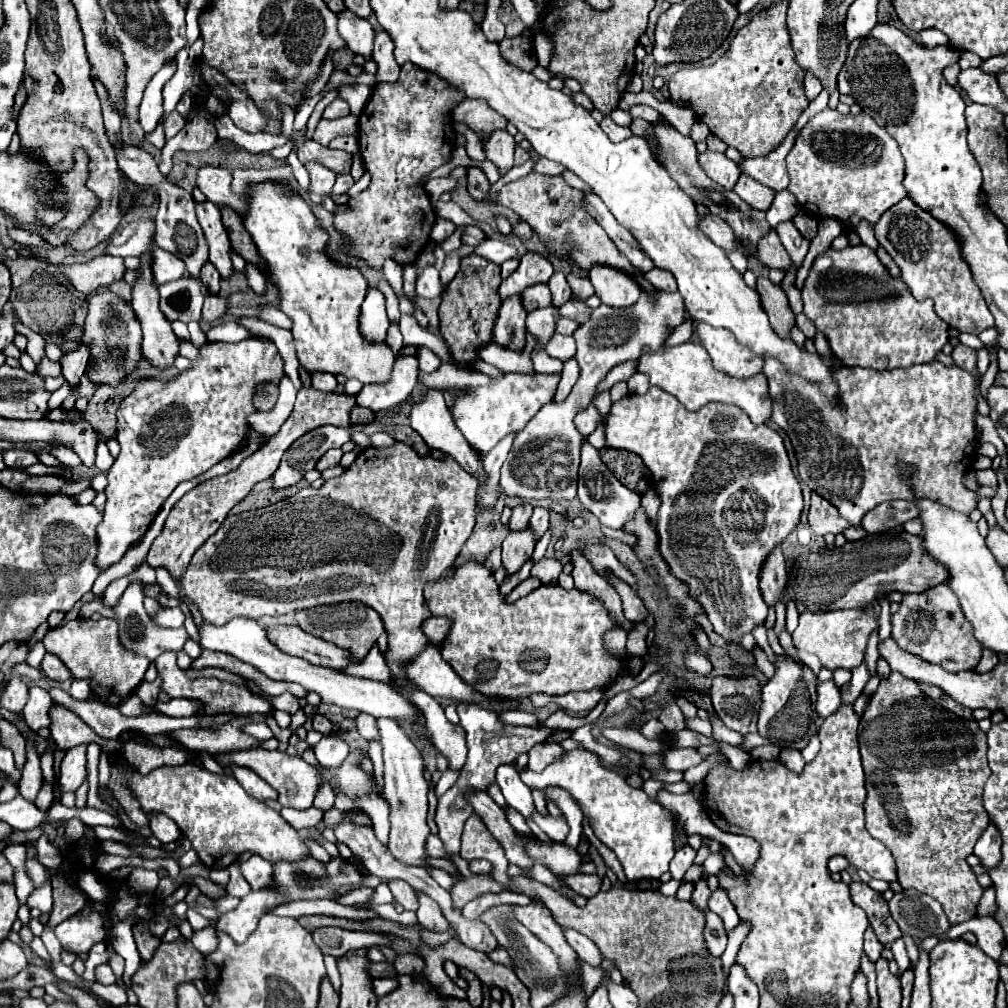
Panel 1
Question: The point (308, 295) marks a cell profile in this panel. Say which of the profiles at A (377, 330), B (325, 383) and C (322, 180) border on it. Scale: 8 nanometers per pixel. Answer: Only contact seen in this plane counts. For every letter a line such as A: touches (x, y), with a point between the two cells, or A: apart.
A: touches (358, 323)
B: touches (324, 371)
C: touches (308, 199)

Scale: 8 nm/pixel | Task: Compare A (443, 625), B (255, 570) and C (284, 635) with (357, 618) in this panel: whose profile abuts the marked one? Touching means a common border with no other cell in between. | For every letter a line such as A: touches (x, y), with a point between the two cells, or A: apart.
A: apart
B: touches (347, 601)
C: touches (327, 641)

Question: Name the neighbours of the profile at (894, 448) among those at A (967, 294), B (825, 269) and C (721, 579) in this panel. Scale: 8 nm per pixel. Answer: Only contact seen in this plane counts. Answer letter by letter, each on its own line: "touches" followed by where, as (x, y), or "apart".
A: apart
B: touches (885, 369)
C: touches (797, 476)

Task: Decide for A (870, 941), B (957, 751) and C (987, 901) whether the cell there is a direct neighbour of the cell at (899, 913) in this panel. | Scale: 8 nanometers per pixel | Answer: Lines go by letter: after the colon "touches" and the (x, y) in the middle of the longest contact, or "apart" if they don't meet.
A: apart
B: touches (935, 899)
C: apart

